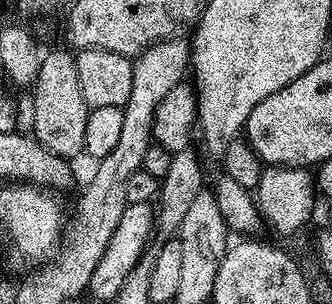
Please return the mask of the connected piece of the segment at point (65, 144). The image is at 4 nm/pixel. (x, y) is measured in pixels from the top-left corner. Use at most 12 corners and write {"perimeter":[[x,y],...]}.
{"perimeter":[[46,50],[31,84],[32,138],[84,152],[91,110],[77,56]]}

